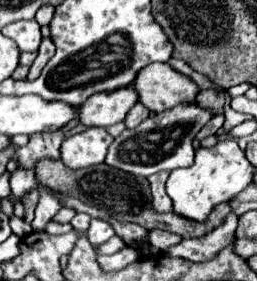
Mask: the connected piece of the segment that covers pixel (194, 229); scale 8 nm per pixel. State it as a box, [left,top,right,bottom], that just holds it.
[35,159,231,239]

